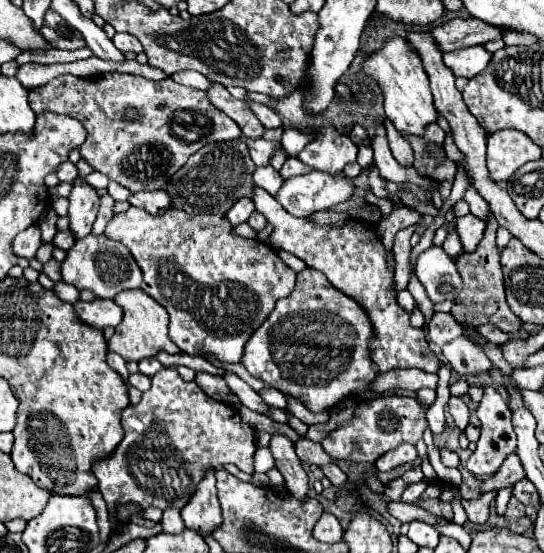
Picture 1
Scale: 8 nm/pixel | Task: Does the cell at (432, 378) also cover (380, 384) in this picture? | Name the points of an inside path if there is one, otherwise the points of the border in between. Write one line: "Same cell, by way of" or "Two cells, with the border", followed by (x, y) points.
Same cell, by way of (406, 379)

